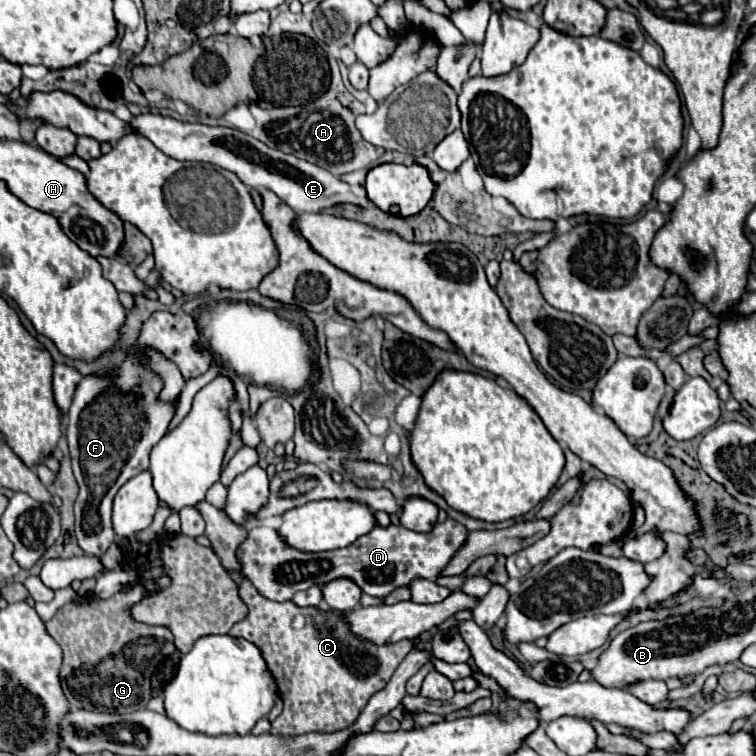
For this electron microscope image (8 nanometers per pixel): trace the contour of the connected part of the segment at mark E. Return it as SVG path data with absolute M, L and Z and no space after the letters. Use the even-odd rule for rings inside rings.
M153 113L133 117L131 127L135 127L139 135L147 137L157 149L161 149L169 157L175 157L177 161L211 163L215 167L235 173L241 179L241 183L245 183L247 187L273 191L295 213L303 213L303 211L319 213L319 211L325 211L325 209L341 205L341 203L351 203L351 205L357 205L363 209L373 205L367 197L357 197L345 181L337 179L329 171L325 171L309 161L297 159L295 155L285 155L279 149L271 149L265 143L261 143L261 141L253 139L251 135L237 131L237 129L209 127L209 125L201 125L201 123L183 123L183 121L163 117L163 115L153 115Z

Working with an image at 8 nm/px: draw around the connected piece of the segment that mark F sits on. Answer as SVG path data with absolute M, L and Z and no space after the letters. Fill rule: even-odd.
M127 355L117 377L83 377L75 389L69 409L67 441L71 453L73 475L79 485L75 501L75 539L89 557L101 557L111 543L115 531L111 527L111 503L115 493L131 477L149 469L149 451L165 435L175 413L173 403L157 401L161 381L143 367L143 359Z

